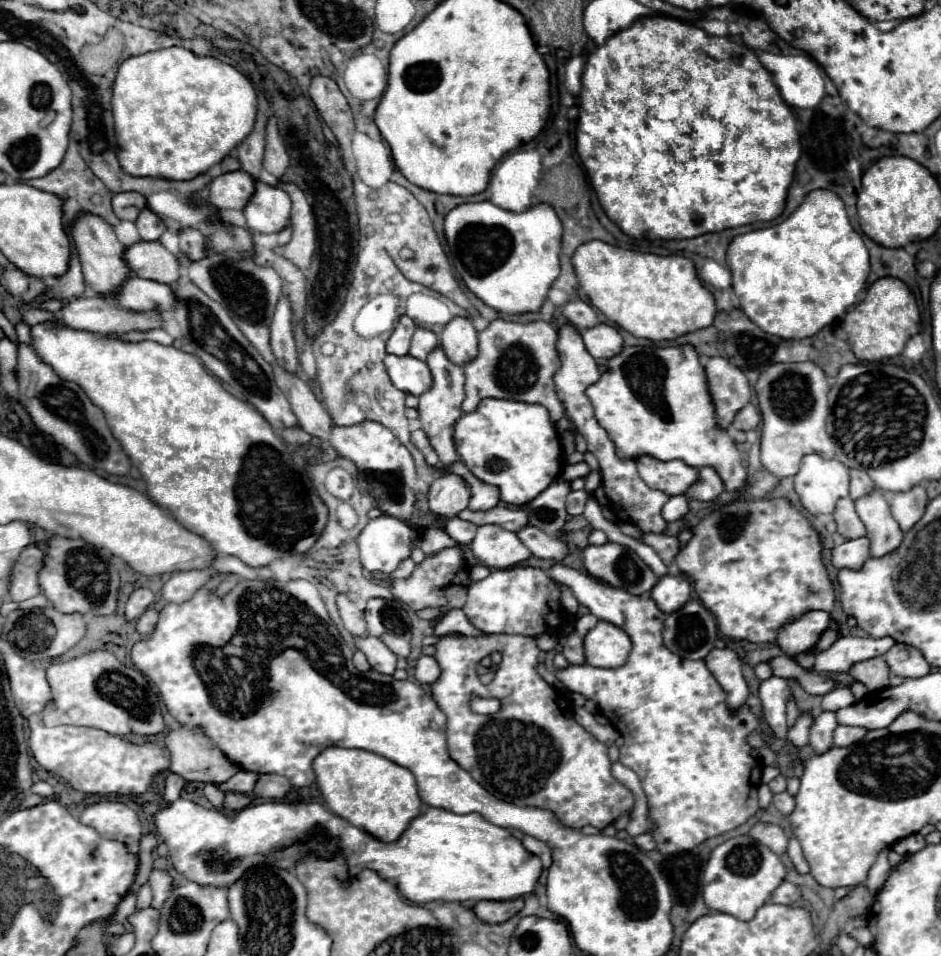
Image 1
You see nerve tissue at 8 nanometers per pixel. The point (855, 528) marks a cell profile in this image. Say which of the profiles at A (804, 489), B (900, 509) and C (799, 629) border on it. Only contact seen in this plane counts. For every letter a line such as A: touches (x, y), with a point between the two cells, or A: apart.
A: touches (839, 499)
B: apart
C: apart

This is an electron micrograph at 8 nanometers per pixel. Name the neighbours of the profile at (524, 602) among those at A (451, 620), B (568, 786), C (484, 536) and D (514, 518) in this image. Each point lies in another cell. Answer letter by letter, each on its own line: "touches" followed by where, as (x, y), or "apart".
A: touches (472, 623)
B: touches (509, 634)
C: touches (507, 567)
D: apart

